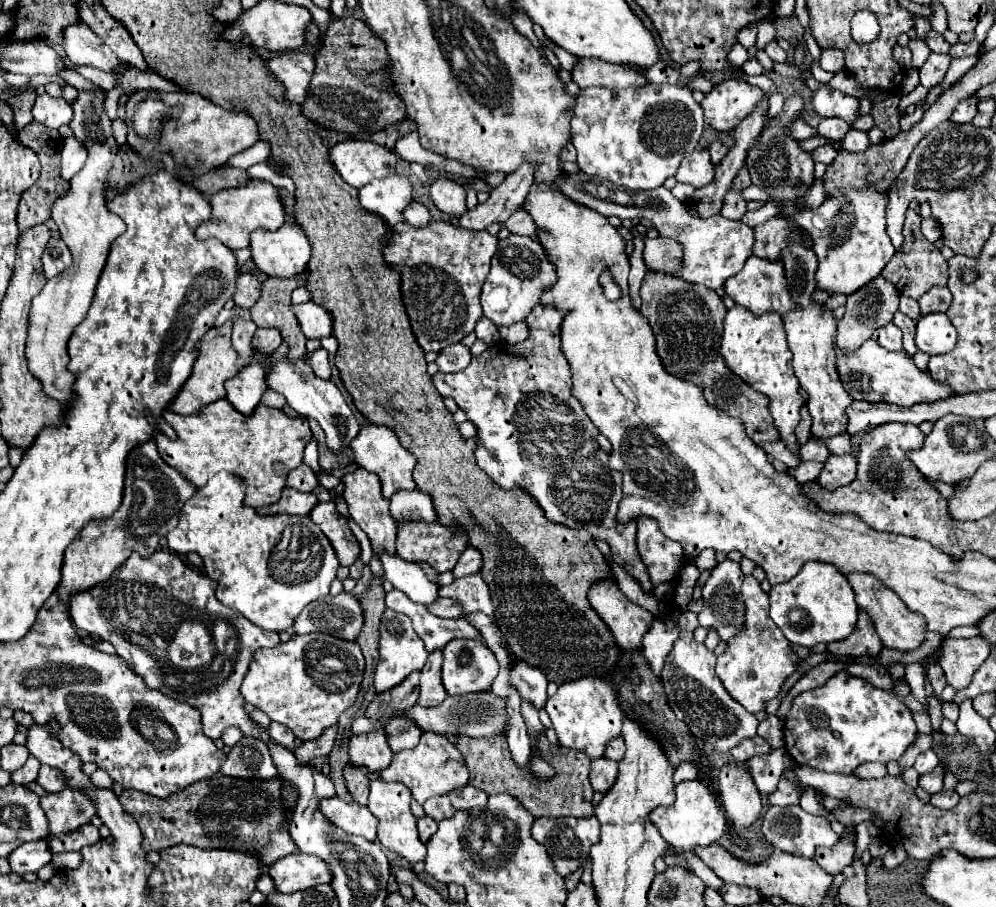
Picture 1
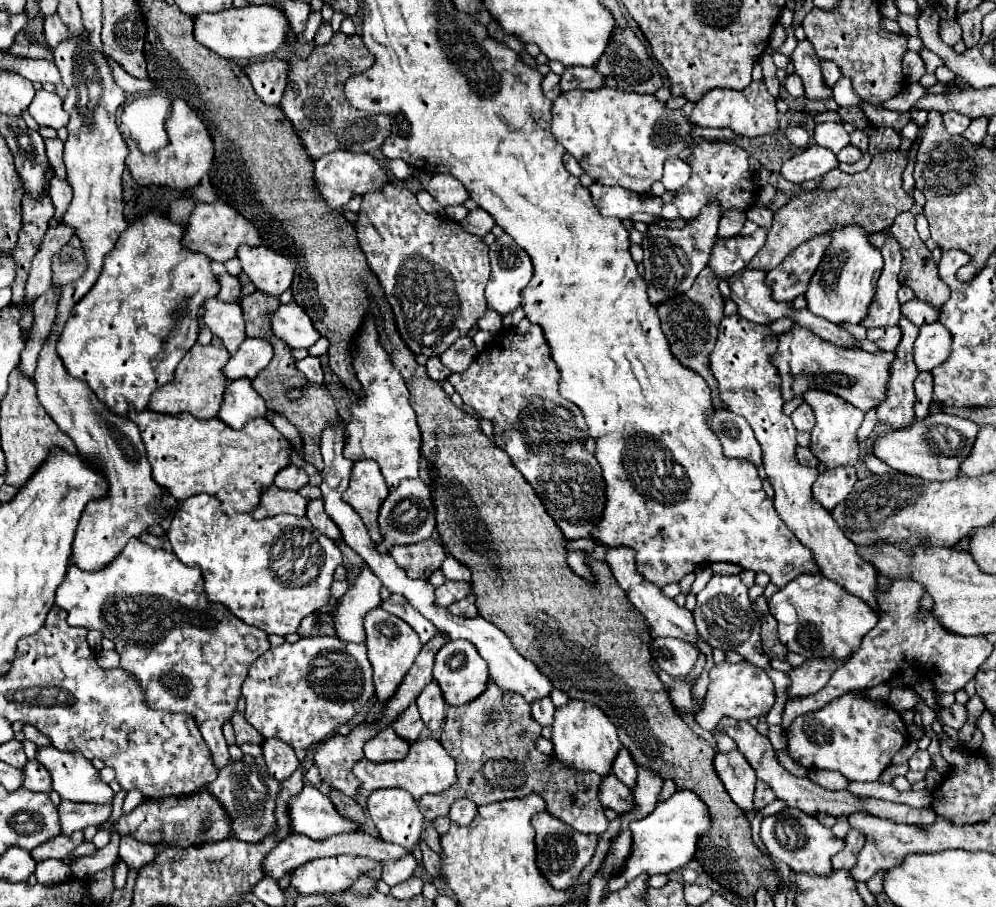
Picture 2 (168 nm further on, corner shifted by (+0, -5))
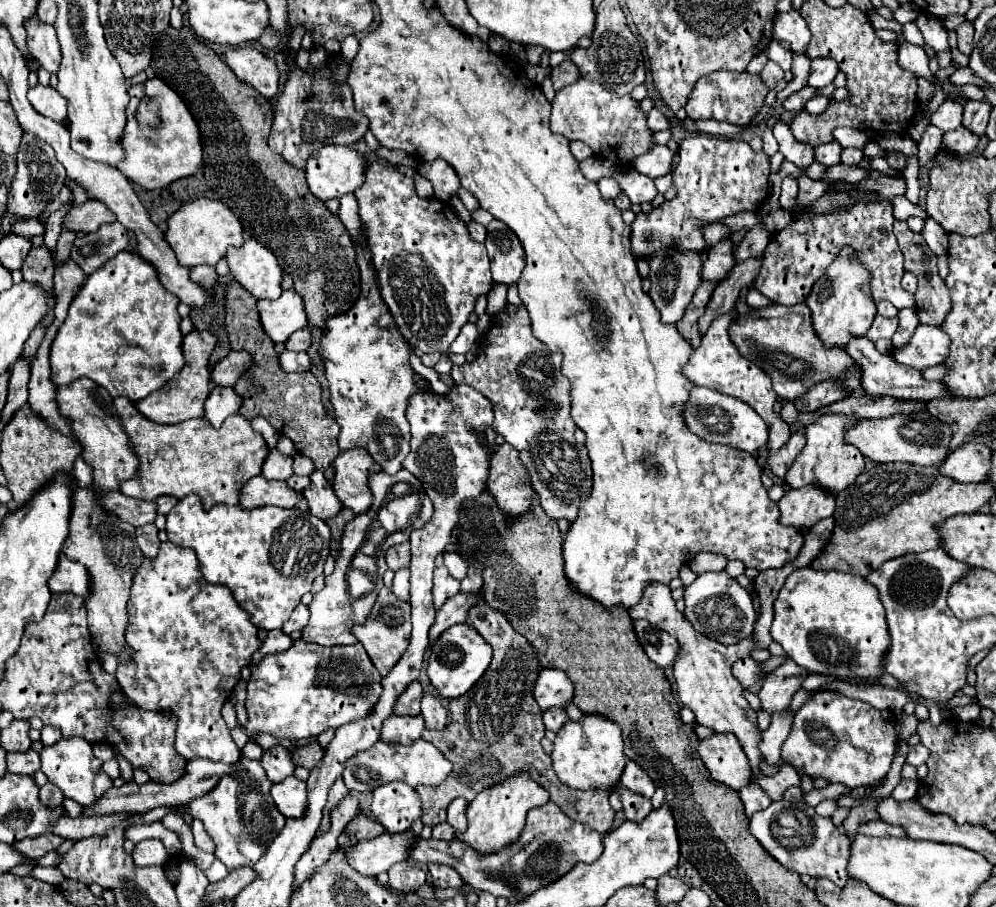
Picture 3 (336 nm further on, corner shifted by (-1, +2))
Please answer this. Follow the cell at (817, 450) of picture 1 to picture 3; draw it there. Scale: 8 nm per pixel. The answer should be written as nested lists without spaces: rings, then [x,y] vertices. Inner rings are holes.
[[[797,431],[789,437],[789,441],[783,449],[779,449],[777,453],[769,453],[769,465],[771,465],[773,477],[783,479],[803,447],[805,447],[805,435],[801,431]]]

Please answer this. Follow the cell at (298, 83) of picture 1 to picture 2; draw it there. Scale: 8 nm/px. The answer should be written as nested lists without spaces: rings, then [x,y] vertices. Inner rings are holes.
[[[278,58],[252,62],[242,68],[264,104],[280,104],[288,82],[288,64]]]

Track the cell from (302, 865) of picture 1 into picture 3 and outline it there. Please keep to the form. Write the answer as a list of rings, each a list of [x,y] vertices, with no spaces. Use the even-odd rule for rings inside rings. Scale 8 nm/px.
[[[411,831],[391,835],[383,833],[375,839],[363,839],[351,847],[341,847],[345,853],[345,861],[363,877],[377,877],[379,873],[387,873],[391,865],[405,861],[409,855],[409,847],[413,845],[415,835]]]

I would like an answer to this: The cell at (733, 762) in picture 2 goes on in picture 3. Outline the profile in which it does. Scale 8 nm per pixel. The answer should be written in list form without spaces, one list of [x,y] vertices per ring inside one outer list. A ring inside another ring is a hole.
[[[715,733],[713,737],[701,741],[699,755],[701,755],[705,767],[709,769],[711,777],[715,781],[723,781],[725,785],[729,785],[735,791],[739,791],[741,787],[745,787],[747,783],[751,783],[751,765],[749,765],[749,759],[743,753],[741,743],[737,741],[737,737],[733,733]]]

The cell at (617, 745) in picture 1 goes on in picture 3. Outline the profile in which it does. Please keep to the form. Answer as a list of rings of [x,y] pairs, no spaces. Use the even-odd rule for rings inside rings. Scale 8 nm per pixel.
[[[627,761],[623,775],[621,775],[621,783],[631,789],[633,793],[639,793],[643,797],[651,797],[655,791],[655,785],[651,781],[651,777],[635,763],[635,761]]]

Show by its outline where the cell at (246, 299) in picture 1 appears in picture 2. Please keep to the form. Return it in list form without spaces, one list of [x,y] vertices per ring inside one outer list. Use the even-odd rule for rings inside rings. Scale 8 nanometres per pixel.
[[[224,272],[224,274],[218,274],[218,282],[220,282],[220,292],[218,292],[216,298],[224,300],[224,302],[236,302],[238,294],[240,294],[238,278],[234,278],[228,272]]]

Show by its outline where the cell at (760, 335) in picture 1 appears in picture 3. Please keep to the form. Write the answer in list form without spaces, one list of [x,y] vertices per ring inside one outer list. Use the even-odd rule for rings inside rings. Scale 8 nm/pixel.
[[[729,313],[729,315],[717,317],[717,321],[713,321],[713,325],[707,329],[707,333],[701,339],[701,345],[693,351],[689,363],[683,367],[683,373],[689,381],[693,381],[699,387],[709,387],[709,389],[717,389],[719,393],[725,393],[729,397],[739,397],[741,401],[751,405],[759,413],[759,417],[765,417],[765,421],[769,425],[767,449],[775,453],[775,449],[781,449],[789,441],[791,431],[789,431],[789,425],[781,419],[781,415],[773,411],[777,393],[773,393],[769,375],[763,369],[757,369],[757,365],[753,365],[745,357],[741,357],[741,353],[737,353],[737,347],[733,345],[731,337],[729,337],[729,325],[733,325],[735,319],[737,317],[733,313]]]

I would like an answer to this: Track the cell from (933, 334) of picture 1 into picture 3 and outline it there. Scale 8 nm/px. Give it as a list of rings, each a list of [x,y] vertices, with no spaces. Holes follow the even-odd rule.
[[[919,325],[913,339],[903,349],[893,349],[893,357],[901,365],[917,371],[939,365],[949,353],[949,337],[937,325]]]

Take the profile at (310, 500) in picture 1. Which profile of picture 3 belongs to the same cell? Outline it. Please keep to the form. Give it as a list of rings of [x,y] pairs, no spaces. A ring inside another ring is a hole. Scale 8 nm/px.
[[[257,475],[247,481],[247,485],[241,491],[241,507],[243,509],[255,509],[265,505],[277,505],[277,507],[295,507],[303,499],[303,493],[297,493],[289,489],[285,481],[267,481],[263,475]]]

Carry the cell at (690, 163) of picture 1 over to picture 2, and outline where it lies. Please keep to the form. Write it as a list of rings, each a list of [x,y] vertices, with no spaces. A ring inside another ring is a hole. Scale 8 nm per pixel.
[[[668,158],[666,162],[664,162],[664,174],[662,174],[662,184],[664,184],[664,188],[666,190],[676,190],[676,188],[680,188],[682,184],[686,184],[688,182],[688,176],[690,176],[690,168],[688,168],[688,164],[684,162],[684,160],[680,160],[680,158]]]

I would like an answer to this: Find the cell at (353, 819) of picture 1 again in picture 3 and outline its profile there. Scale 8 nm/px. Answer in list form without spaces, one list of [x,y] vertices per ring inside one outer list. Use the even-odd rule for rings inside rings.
[[[287,777],[271,787],[271,797],[285,817],[303,817],[307,803],[307,785],[297,777]]]

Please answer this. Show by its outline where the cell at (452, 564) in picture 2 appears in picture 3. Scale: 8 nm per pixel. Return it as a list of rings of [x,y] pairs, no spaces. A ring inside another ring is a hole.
[[[445,551],[443,553],[443,559],[445,559],[445,567],[449,569],[449,573],[453,575],[453,577],[457,577],[459,581],[467,575],[467,563],[463,561],[463,557],[459,557],[457,553],[449,553],[449,551]]]

